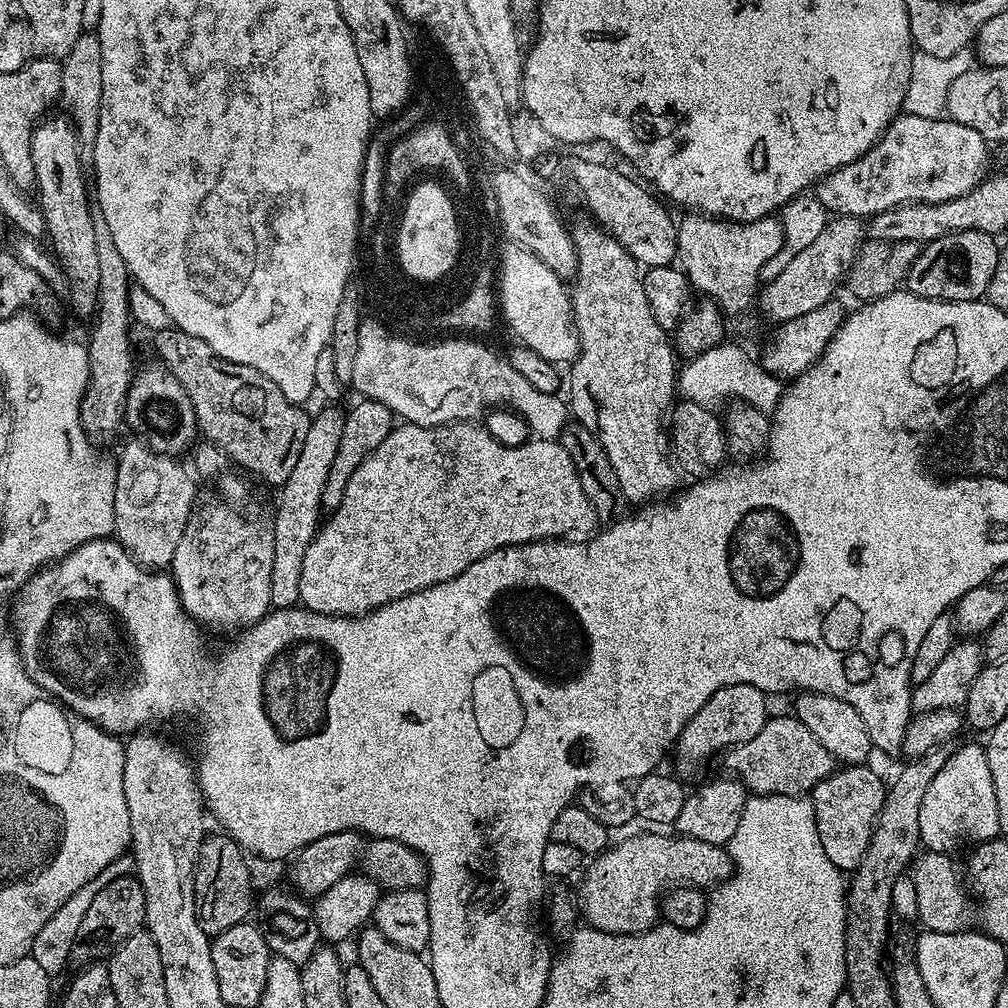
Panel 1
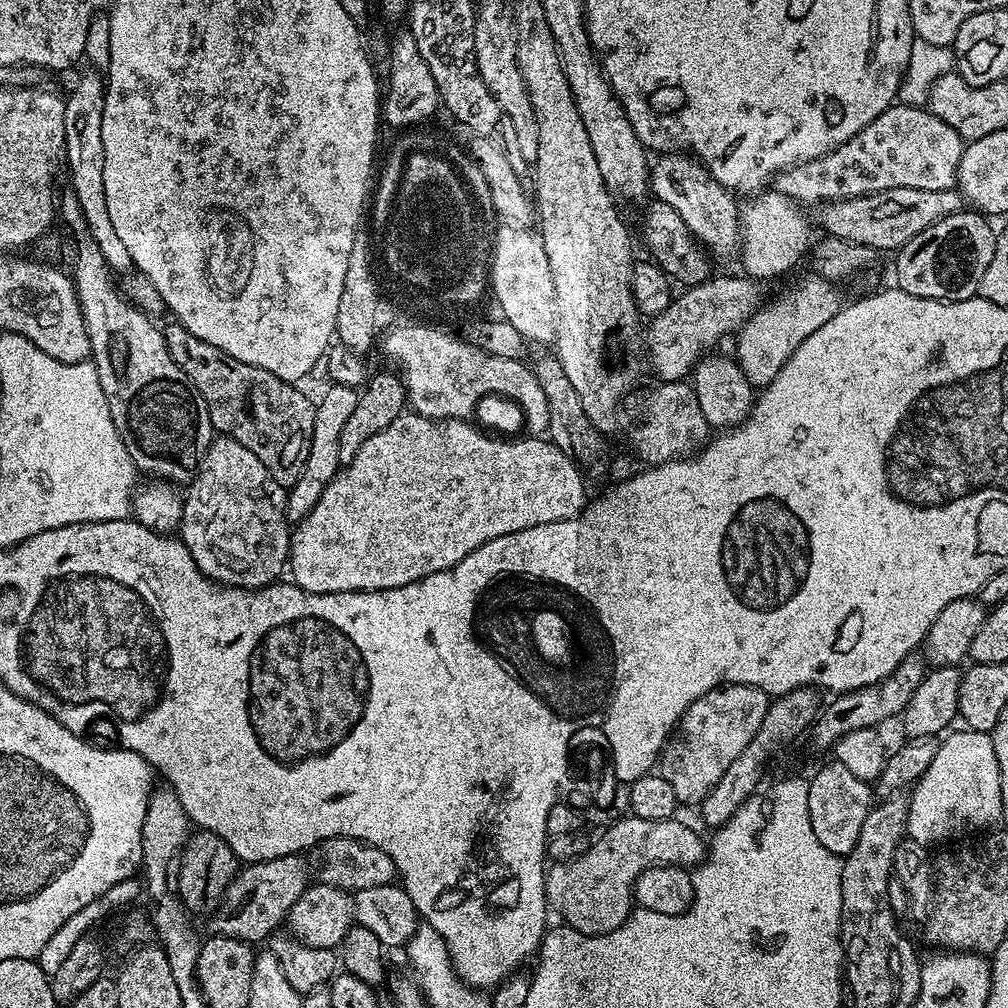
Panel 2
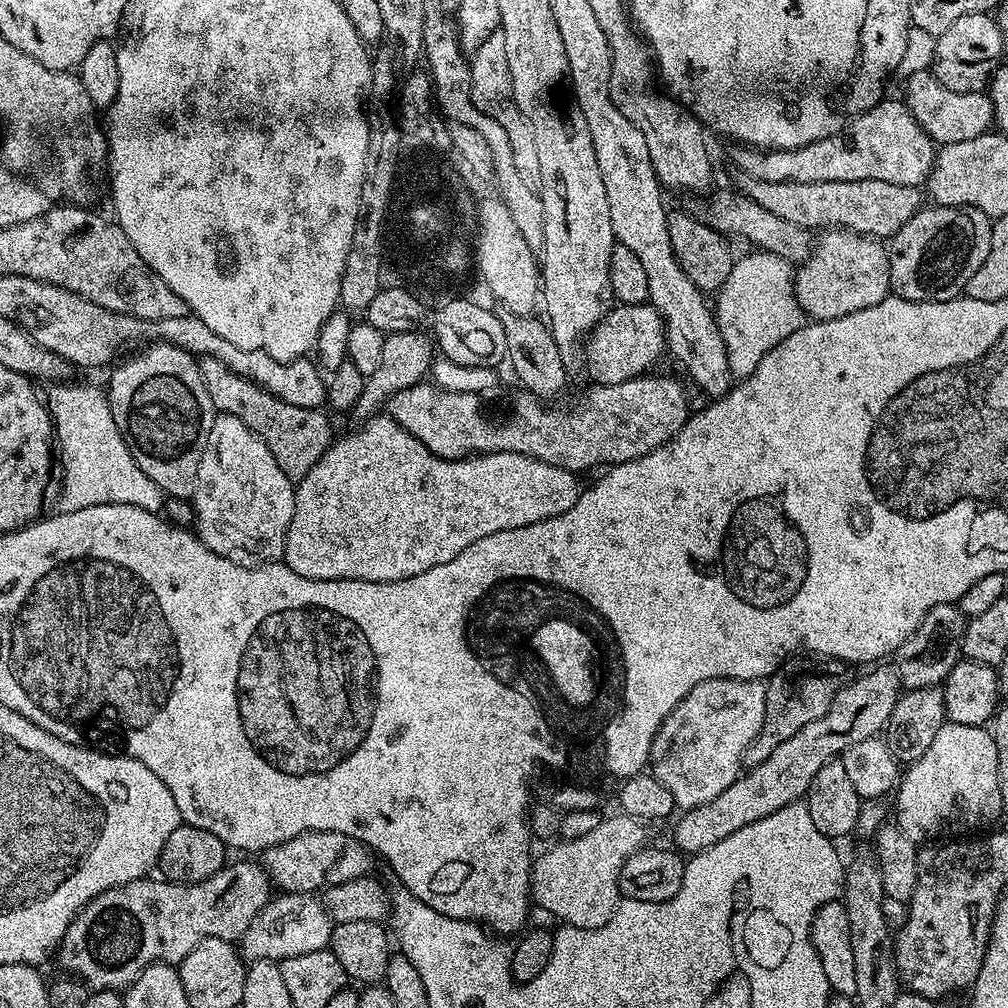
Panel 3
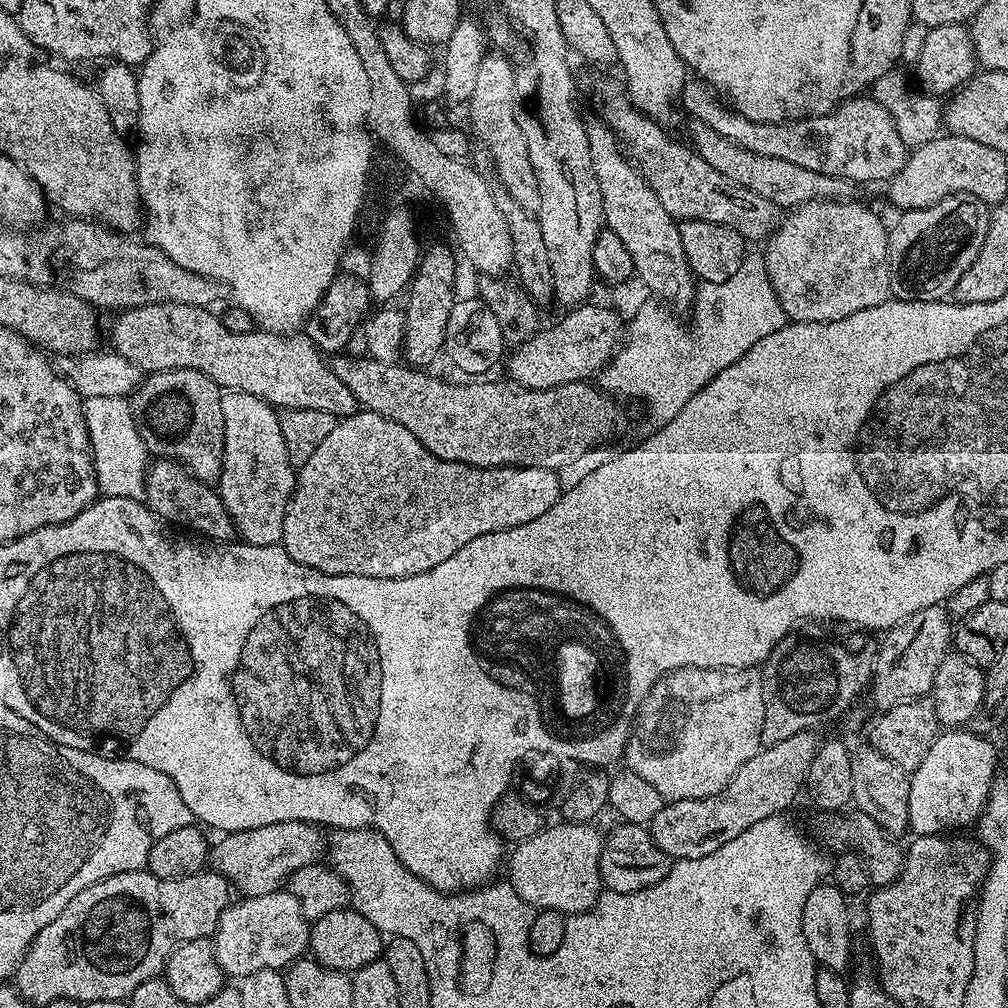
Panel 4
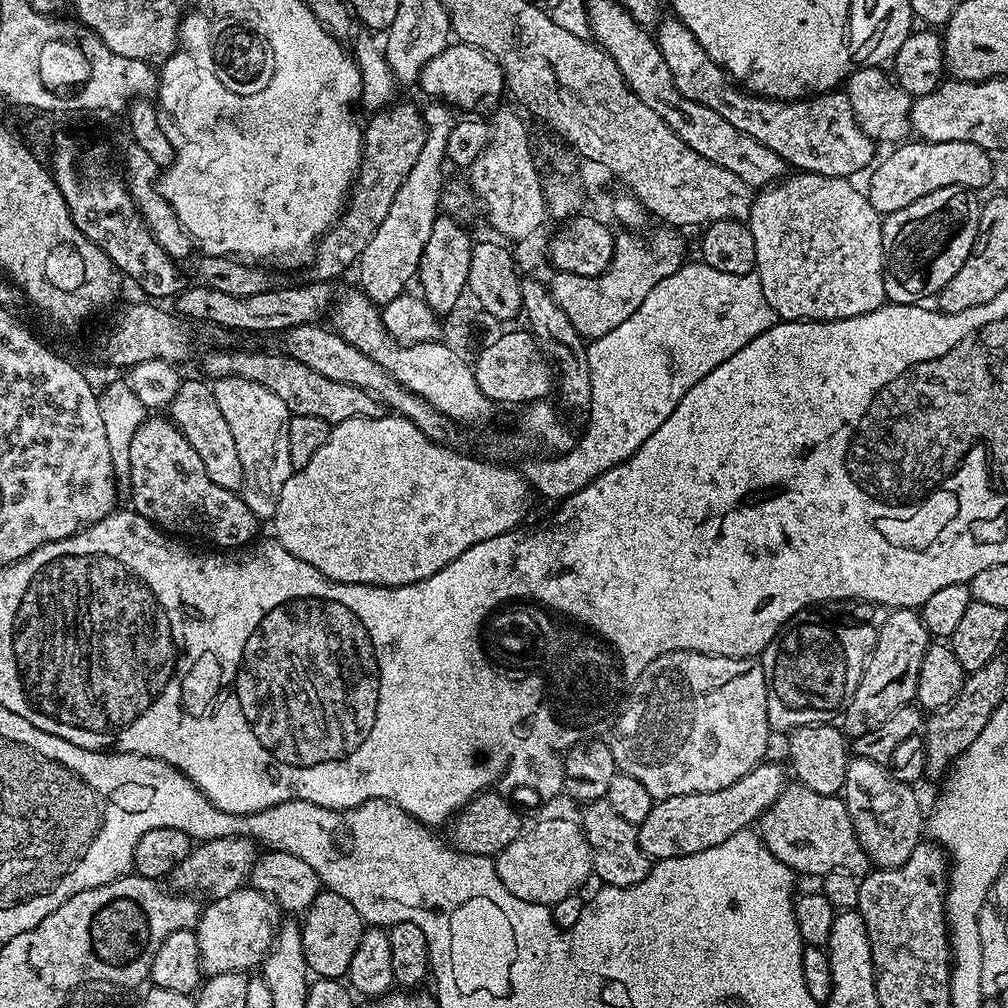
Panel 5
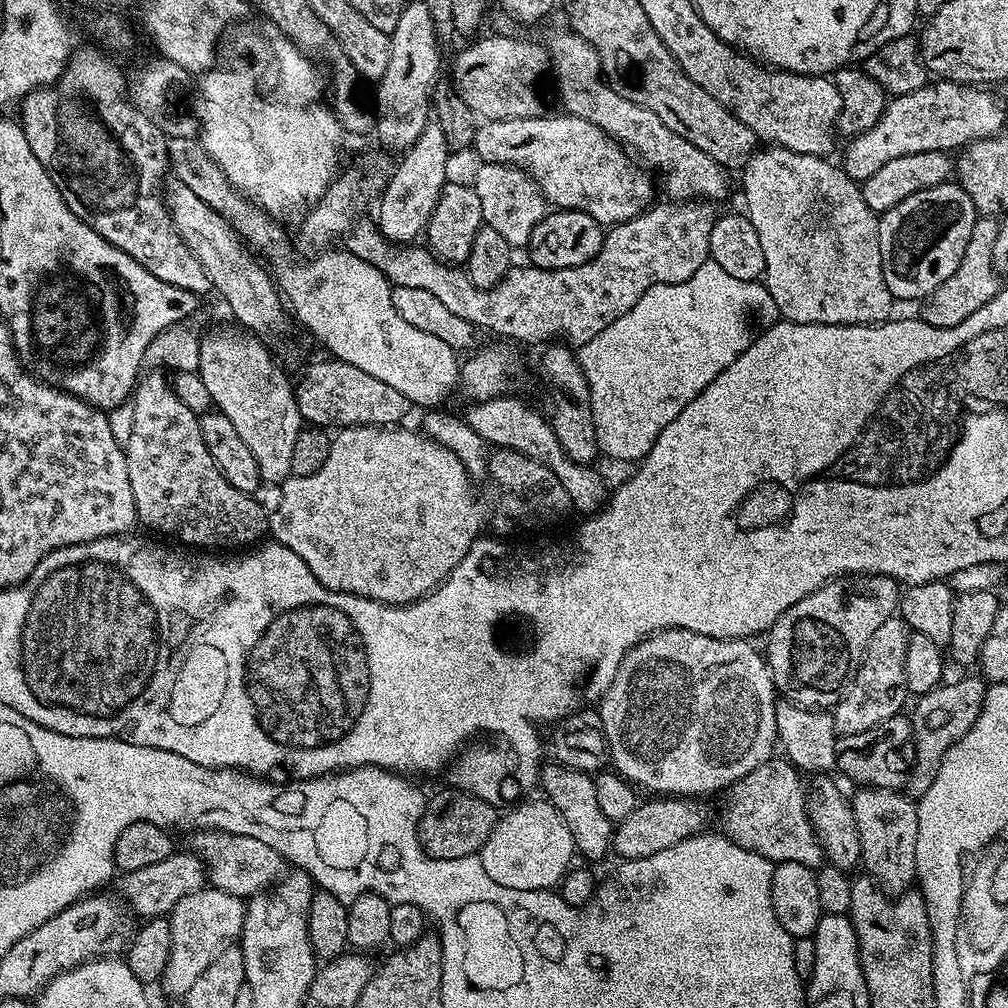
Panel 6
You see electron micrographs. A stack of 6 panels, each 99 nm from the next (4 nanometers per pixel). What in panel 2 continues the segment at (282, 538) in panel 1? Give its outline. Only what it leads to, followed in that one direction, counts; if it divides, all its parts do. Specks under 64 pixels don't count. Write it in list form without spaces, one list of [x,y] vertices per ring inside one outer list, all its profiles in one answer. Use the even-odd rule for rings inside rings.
[[[333,383],[328,388],[316,404],[313,434],[311,435],[310,452],[306,458],[306,466],[303,467],[298,482],[287,491],[288,500],[285,519],[294,524],[304,520],[306,514],[314,508],[315,503],[321,498],[322,490],[335,478],[342,467],[342,431],[343,427],[346,426],[347,419],[350,418],[351,414],[354,414],[359,391],[352,387]]]

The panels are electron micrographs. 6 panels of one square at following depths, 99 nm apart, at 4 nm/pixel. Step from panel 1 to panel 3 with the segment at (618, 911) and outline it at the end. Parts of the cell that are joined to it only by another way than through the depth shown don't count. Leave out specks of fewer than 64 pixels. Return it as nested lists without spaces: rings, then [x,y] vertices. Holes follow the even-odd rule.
[[[606,816],[590,834],[582,834],[582,838],[573,840],[561,839],[560,844],[548,848],[532,861],[531,899],[540,908],[545,908],[552,916],[565,920],[573,928],[597,928],[602,926],[614,914],[616,905],[620,903],[620,871],[622,866],[639,848],[645,847],[645,825],[635,816]]]

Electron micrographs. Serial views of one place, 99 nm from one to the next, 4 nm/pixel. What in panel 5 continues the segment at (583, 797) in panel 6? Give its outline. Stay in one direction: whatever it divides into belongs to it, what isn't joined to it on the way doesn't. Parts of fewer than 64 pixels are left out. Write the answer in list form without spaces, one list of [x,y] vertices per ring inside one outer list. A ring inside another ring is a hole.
[[[607,798],[593,800],[585,803],[584,820],[582,827],[584,837],[592,851],[592,870],[595,879],[600,879],[601,885],[610,888],[629,888],[642,882],[642,878],[648,876],[650,871],[650,858],[640,848],[637,825],[626,822],[619,814],[614,814],[614,806],[610,806]]]

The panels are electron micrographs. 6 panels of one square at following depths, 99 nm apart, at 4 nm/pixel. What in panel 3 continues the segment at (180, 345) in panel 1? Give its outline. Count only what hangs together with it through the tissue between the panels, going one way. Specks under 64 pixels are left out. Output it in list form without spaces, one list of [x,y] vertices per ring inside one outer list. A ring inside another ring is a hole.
[[[203,357],[199,361],[202,380],[210,390],[210,398],[214,402],[217,413],[225,416],[237,416],[257,432],[270,446],[270,454],[274,454],[274,462],[282,466],[282,474],[293,482],[299,482],[303,476],[322,458],[322,454],[330,447],[334,439],[332,424],[324,408],[303,408],[290,406],[264,388],[260,388],[250,378],[239,376],[230,366],[218,362],[218,358]]]

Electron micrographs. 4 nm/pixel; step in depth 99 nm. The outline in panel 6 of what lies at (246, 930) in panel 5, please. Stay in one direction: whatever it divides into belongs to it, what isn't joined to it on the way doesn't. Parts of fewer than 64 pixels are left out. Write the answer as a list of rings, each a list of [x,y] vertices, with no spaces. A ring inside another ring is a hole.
[[[205,886],[178,902],[170,913],[172,925],[172,949],[166,962],[162,985],[170,995],[182,998],[202,978],[202,970],[214,962],[223,948],[241,939],[245,914],[245,901],[234,894]]]

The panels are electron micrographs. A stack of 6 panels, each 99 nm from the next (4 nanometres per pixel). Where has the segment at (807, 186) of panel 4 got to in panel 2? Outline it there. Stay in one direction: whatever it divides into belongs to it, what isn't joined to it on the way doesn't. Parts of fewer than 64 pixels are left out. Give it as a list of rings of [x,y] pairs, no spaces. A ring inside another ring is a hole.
[[[895,188],[894,190],[882,190],[878,194],[866,194],[858,198],[850,198],[849,200],[830,200],[819,205],[815,212],[817,222],[825,228],[823,231],[827,235],[837,236],[851,244],[861,244],[867,248],[877,249],[881,253],[888,251],[891,253],[893,250],[900,249],[906,242],[910,242],[910,238],[922,234],[922,230],[926,230],[926,226],[934,226],[934,222],[961,211],[965,204],[964,197],[956,188],[947,188],[946,190]]]

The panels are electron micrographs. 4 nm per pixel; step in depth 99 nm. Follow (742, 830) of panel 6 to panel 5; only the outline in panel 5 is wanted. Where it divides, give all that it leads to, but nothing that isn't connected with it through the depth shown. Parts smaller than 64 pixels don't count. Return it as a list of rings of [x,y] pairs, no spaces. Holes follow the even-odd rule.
[[[789,783],[782,794],[778,794],[776,801],[760,815],[758,831],[761,842],[778,858],[778,862],[801,877],[822,878],[839,868],[857,874],[869,871],[868,855],[858,842],[854,822],[839,795],[817,794],[805,784]]]

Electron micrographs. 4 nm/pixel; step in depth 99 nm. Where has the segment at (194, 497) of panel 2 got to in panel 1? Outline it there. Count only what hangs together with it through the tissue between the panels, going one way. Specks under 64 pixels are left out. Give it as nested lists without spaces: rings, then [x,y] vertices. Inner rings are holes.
[[[227,476],[219,481],[220,500],[210,501],[204,509],[201,507],[186,526],[182,542],[178,542],[178,550],[174,550],[170,575],[176,582],[180,605],[193,620],[201,625],[251,626],[268,615],[273,607],[272,528],[267,523],[259,524],[260,508],[252,504],[247,482]]]

